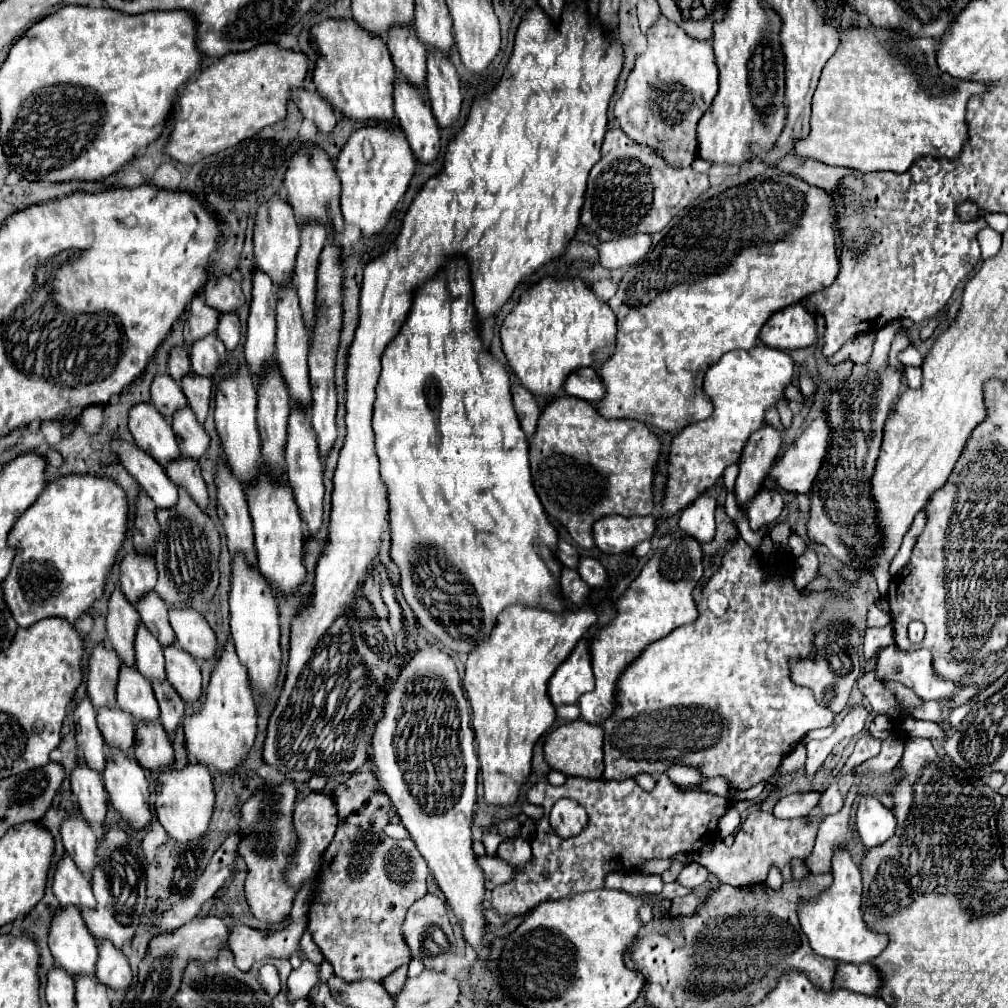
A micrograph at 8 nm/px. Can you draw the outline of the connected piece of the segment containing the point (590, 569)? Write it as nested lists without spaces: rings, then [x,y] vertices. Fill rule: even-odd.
[[[582,557],[580,559],[578,573],[592,589],[600,589],[600,587],[610,583],[610,573],[604,569],[604,565],[600,561],[596,561],[592,557]]]

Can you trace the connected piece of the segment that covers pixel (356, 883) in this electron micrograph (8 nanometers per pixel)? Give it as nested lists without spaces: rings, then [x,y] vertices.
[[[360,771],[350,775],[344,783],[332,789],[332,799],[338,809],[338,829],[332,843],[326,847],[320,859],[318,881],[316,881],[316,899],[310,905],[308,929],[314,937],[314,943],[320,947],[326,961],[332,963],[334,975],[352,983],[352,981],[382,981],[392,971],[412,961],[412,951],[402,937],[402,925],[408,909],[420,897],[428,893],[428,867],[412,839],[396,841],[384,835],[384,827],[390,823],[392,801],[380,789],[378,779],[372,771]]]

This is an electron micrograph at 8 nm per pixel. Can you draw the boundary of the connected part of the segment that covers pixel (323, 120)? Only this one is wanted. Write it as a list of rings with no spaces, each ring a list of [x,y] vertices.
[[[294,89],[294,101],[298,109],[302,111],[304,119],[310,119],[316,123],[318,133],[330,135],[338,123],[338,117],[334,109],[316,93],[316,91],[306,91],[306,89]]]

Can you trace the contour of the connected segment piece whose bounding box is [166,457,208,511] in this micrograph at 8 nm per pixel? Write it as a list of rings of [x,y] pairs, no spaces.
[[[178,459],[178,463],[172,463],[166,469],[168,477],[172,483],[176,483],[178,487],[184,487],[188,491],[188,495],[194,499],[194,503],[198,503],[198,507],[202,511],[208,509],[208,489],[206,483],[200,475],[200,465],[194,459]]]

